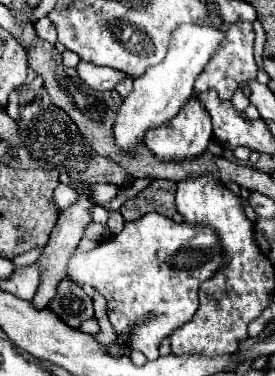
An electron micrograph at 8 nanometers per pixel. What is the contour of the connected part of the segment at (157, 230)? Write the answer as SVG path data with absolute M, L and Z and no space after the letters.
M148 213L138 221L126 223L122 233L114 235L108 241L98 243L92 251L84 253L76 247L66 265L66 277L78 285L92 285L108 301L106 311L114 331L118 335L130 331L126 339L128 347L142 351L148 359L156 359L160 355L158 349L162 339L168 337L174 329L188 323L198 309L198 287L202 283L202 265L204 281L210 279L224 265L220 243L210 227L174 223L164 215Z

